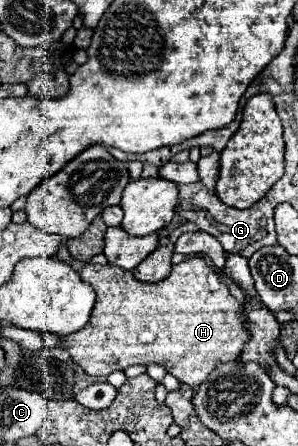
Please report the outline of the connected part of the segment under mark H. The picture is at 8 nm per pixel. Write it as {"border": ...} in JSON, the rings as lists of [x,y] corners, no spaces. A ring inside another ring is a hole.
{"border":[[[190,256],[180,264],[174,264],[168,278],[158,284],[146,284],[134,278],[132,272],[118,266],[84,264],[80,270],[84,282],[96,292],[96,306],[88,326],[80,332],[64,336],[62,346],[70,352],[72,360],[78,362],[90,376],[108,376],[116,370],[126,370],[134,364],[162,364],[172,376],[188,386],[200,386],[218,368],[218,364],[234,362],[240,358],[244,344],[250,340],[246,330],[246,314],[242,304],[230,294],[222,276],[202,256]]]}

